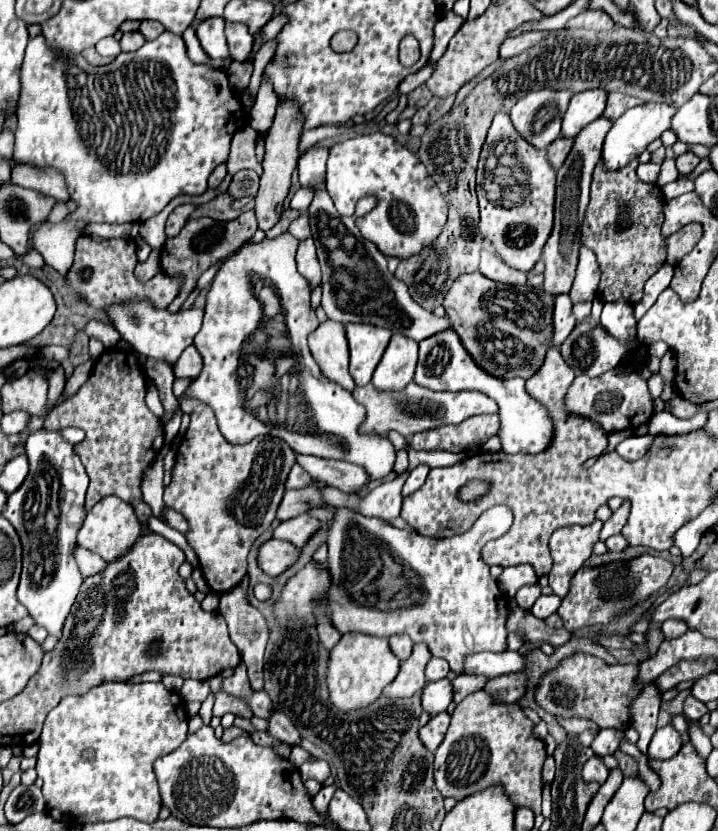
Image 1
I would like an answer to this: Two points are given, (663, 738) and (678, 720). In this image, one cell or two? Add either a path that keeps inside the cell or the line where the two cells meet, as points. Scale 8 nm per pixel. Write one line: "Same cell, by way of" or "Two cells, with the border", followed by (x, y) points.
Two cells, with the border (671, 724), (680, 733), (684, 745)

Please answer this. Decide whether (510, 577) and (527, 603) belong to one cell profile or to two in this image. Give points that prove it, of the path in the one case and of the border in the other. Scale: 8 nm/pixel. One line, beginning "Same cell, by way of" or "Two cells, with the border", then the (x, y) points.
Two cells, with the border (513, 600), (515, 594), (523, 586), (538, 584)

